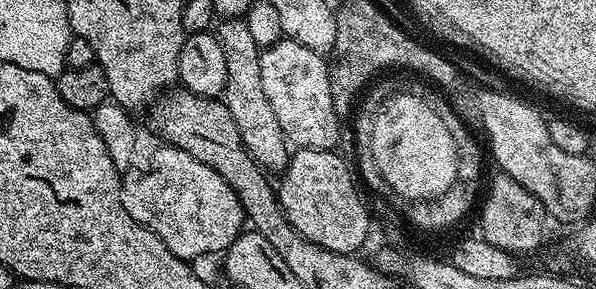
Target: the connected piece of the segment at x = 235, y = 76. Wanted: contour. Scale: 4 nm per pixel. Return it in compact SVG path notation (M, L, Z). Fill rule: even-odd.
M243 18L221 19L219 24L215 33L222 42L222 51L226 57L226 90L222 97L224 105L230 110L230 114L234 114L238 134L242 138L244 149L252 155L253 162L269 174L283 173L290 159L290 141L282 126L278 126L278 118L274 118L274 110L262 91L262 50L258 42L254 42L250 26L246 26Z

